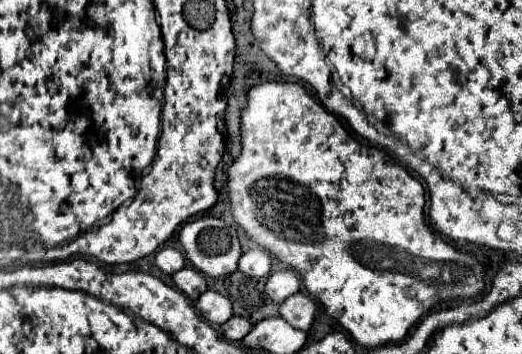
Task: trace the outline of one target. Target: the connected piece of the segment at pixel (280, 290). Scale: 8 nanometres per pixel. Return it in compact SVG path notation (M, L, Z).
M292 269L276 271L266 283L266 297L274 303L286 301L290 295L300 291L300 279Z

